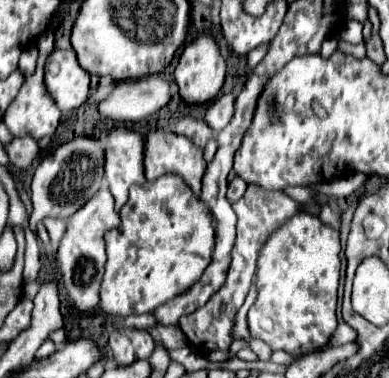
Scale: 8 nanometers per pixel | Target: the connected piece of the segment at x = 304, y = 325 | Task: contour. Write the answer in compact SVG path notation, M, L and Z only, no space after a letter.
M297 213L265 239L257 259L257 299L249 309L251 337L265 341L273 351L313 353L323 347L337 329L337 285L339 285L339 231L321 223L317 215Z

